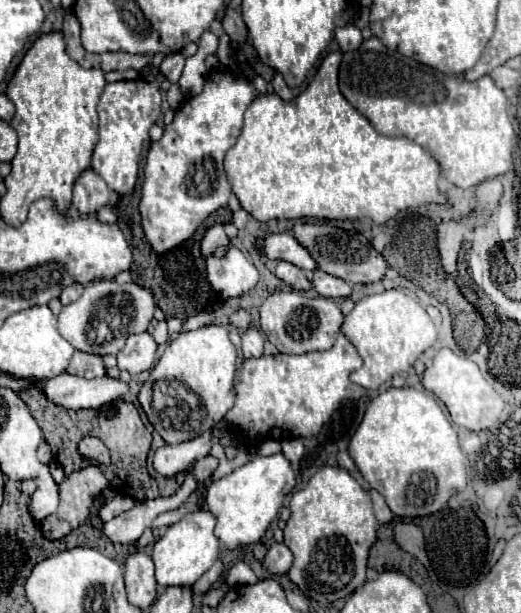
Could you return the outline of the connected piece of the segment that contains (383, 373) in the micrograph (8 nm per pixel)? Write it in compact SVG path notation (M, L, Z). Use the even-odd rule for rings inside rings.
M397 289L367 295L357 301L353 311L345 317L341 331L363 359L363 367L351 373L351 381L365 389L379 389L393 375L409 371L419 355L437 339L437 329L427 311L413 297Z

